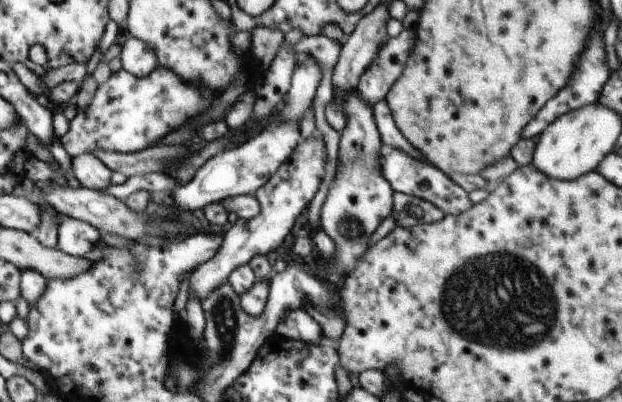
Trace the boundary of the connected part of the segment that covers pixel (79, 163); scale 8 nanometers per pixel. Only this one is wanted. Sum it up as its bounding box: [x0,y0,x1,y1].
[71,152,112,191]

